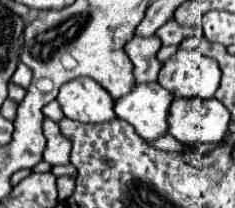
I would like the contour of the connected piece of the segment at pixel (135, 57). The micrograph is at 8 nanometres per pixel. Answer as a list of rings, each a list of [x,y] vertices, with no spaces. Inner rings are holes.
[[[153,34],[153,36],[133,36],[127,44],[125,44],[125,52],[133,64],[133,76],[137,84],[145,84],[145,82],[155,82],[161,62],[155,58],[157,50],[161,48],[161,40]]]

